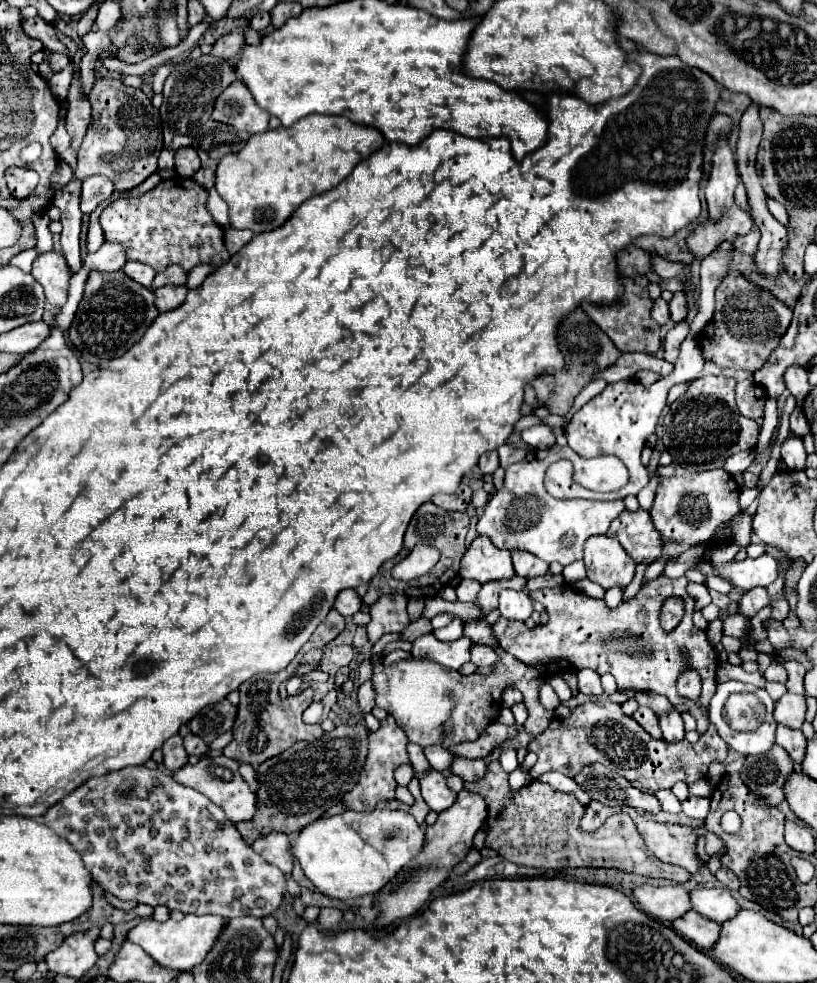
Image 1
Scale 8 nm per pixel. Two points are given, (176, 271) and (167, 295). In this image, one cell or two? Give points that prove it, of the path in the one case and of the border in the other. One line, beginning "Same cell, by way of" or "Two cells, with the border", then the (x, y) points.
Two cells, with the border (153, 291), (156, 291), (158, 288), (161, 288), (162, 286), (168, 284), (185, 285)

